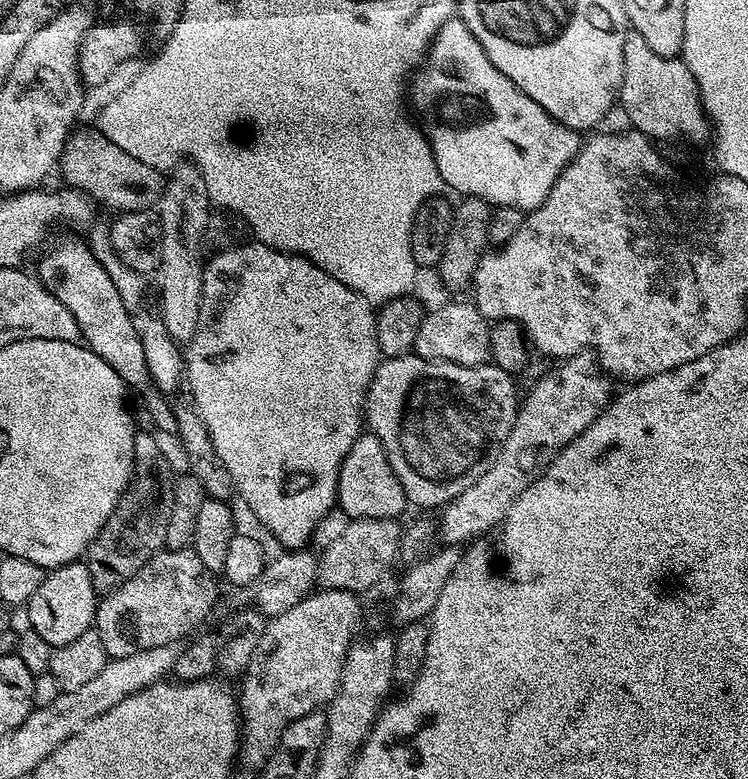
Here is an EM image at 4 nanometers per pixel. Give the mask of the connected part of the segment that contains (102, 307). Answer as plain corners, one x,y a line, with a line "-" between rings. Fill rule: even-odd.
80,240
58,241
49,250
48,256
41,258
38,279
46,290
55,292
58,302
62,302
62,306
66,306
66,310
70,310
70,314
74,314
74,320
80,326
80,334
86,347
94,354
98,354
102,358
102,362
106,362
106,366
110,366
110,370
114,370
114,374
118,374
129,389
137,388
140,392
145,391
144,408
148,411
149,418
162,431
168,432
168,434
175,433
176,423
174,422
172,405
159,389
153,387
151,376
147,370
145,351
142,350
142,338
140,337
141,329
137,322
135,324
132,321
133,313
126,306
122,306
122,297
110,279
110,274
106,274
106,266
102,266
102,262
98,262
95,251
87,243
85,244

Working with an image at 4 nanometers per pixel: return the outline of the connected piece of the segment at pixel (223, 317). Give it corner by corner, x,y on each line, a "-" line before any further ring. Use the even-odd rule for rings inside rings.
245,242
234,248
225,248
213,256
216,257
203,265
197,332
186,345
186,388
192,393
198,414
202,414
202,422
206,422
206,430
210,430
214,450
218,450
218,458
222,458
222,462
226,462
226,470
230,470
235,495
241,496
248,503
248,508
256,515
257,522
281,544
281,549
300,550
315,534
316,527
324,520
324,515
331,508
337,507
336,491
340,467
346,454
350,454
350,446
354,446
366,424
364,397
368,394
372,375
382,359
376,337
377,313
366,297
350,290
350,286
338,282
338,278
326,274
304,256
294,256
275,248
267,248
259,242

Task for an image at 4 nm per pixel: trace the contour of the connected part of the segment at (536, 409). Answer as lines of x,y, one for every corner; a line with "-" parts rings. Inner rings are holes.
587,350
569,355
553,372
546,373
529,390
528,397
519,401
514,426
510,434
506,434
504,447
490,470
486,470
474,486
466,486
456,500
444,505
439,513
439,539
441,536
444,539
441,541
448,546
467,546
477,538
487,537
501,524
516,499
536,481
554,453
561,452
601,416
613,399
611,386
609,377
598,367
595,355

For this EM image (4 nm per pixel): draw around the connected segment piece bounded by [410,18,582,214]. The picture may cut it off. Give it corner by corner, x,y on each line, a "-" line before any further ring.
459,18
447,20
432,39
426,66
411,77
410,104
416,107
419,127
426,130
441,181
461,192
461,197
473,196
498,208
518,208
527,214
542,206
558,174
580,153
581,133
558,122
546,114
534,98
522,94
522,90
486,58
486,50
482,50
474,34
470,34

